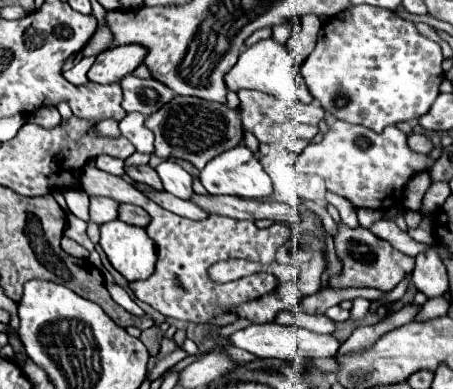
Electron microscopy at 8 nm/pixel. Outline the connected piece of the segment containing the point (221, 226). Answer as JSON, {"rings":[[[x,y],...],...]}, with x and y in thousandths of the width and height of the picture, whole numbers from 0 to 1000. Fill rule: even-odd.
{"rings":[[[190,424],[181,440],[181,486],[199,506],[221,501],[265,522],[305,527],[331,553],[331,573],[322,594],[344,625],[349,671],[344,671],[340,702],[318,722],[287,728],[287,743],[309,774],[336,784],[362,815],[424,825],[424,830],[459,830],[459,825],[472,825],[477,815],[508,805],[517,789],[530,789],[534,779],[552,769],[570,769],[596,753],[614,733],[614,722],[605,722],[605,707],[596,707],[592,697],[574,697],[570,707],[547,707],[508,728],[472,728],[459,707],[459,692],[472,676],[499,671],[512,661],[552,666],[565,676],[605,676],[605,645],[645,604],[645,589],[631,573],[605,573],[592,589],[570,589],[556,568],[521,568],[521,563],[486,558],[486,553],[455,558],[446,568],[406,563],[358,537],[318,496],[287,481],[287,470],[274,455],[230,445],[199,424]],[[406,758],[442,763],[450,774],[406,774]]]}

